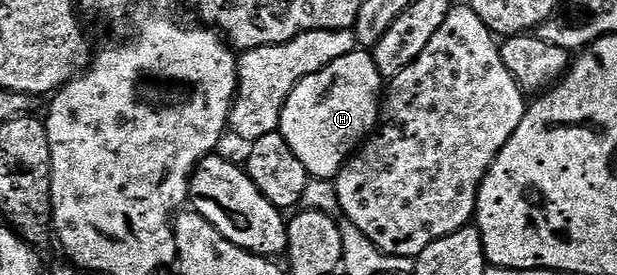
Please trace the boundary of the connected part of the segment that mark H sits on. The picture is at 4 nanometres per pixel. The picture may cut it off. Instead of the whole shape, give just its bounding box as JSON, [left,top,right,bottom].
[278,57,385,180]

